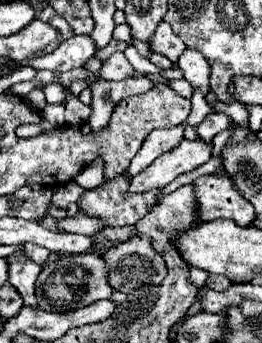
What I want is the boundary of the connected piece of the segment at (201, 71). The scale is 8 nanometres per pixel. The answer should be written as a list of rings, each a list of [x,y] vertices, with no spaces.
[[[186,48],[178,60],[178,66],[184,72],[184,80],[188,80],[192,88],[200,90],[204,96],[210,92],[210,64],[200,52]]]

